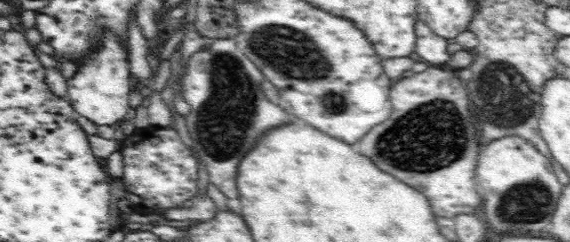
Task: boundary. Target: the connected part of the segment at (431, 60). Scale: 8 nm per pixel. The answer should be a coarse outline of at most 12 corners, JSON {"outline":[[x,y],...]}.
{"outline":[[420,18],[415,52],[428,64],[450,60],[448,42]]}

